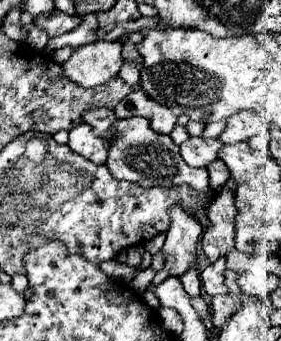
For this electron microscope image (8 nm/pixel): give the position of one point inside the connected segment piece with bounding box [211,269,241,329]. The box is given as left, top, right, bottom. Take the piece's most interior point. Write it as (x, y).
(224, 305)

